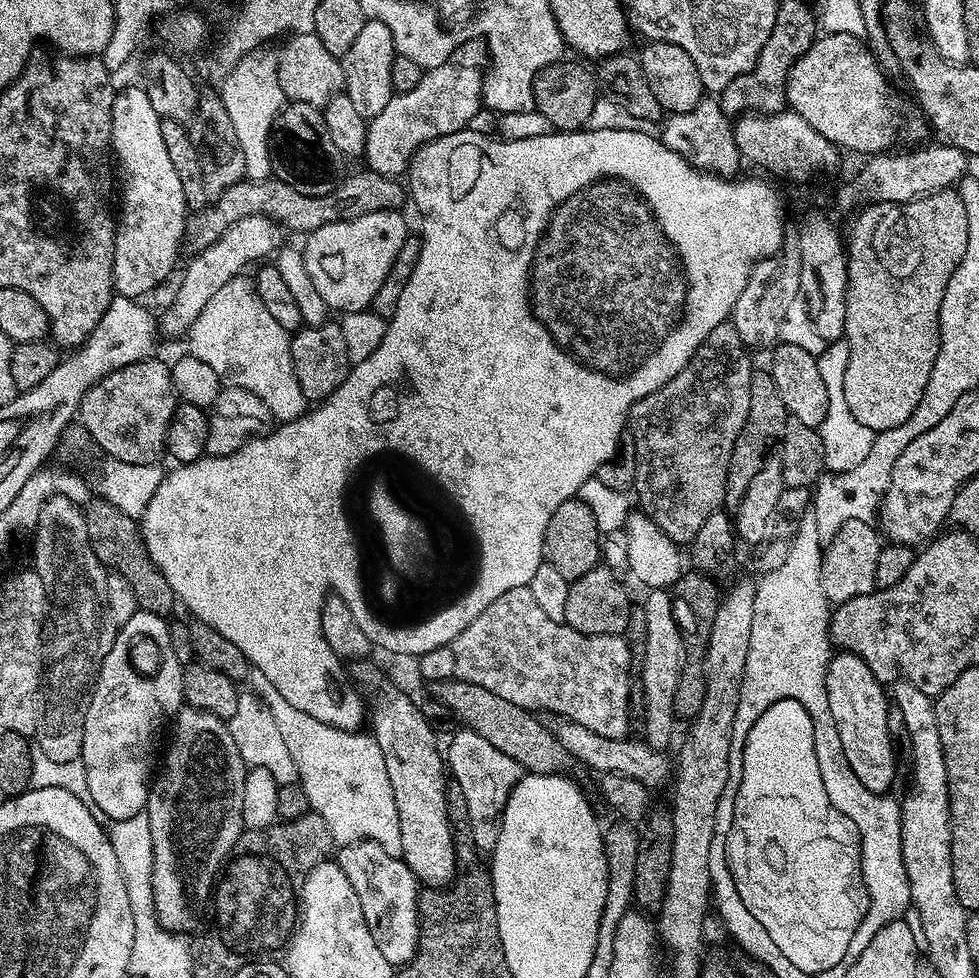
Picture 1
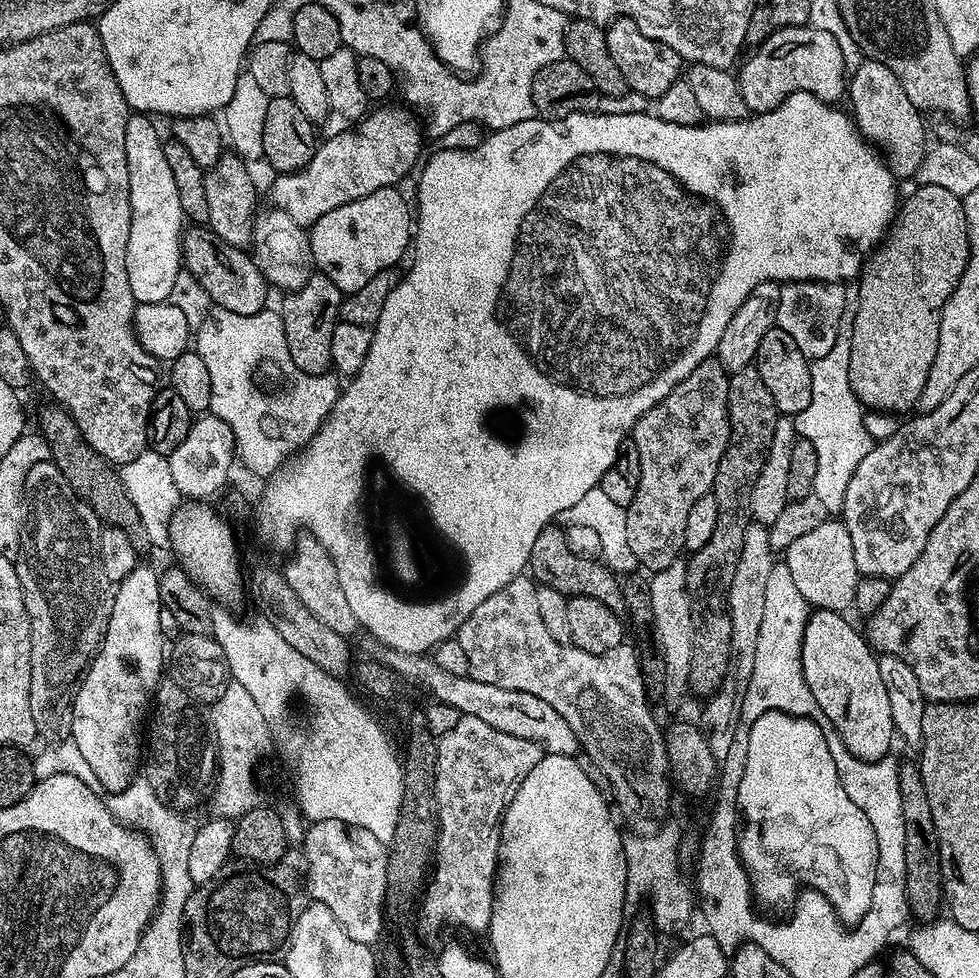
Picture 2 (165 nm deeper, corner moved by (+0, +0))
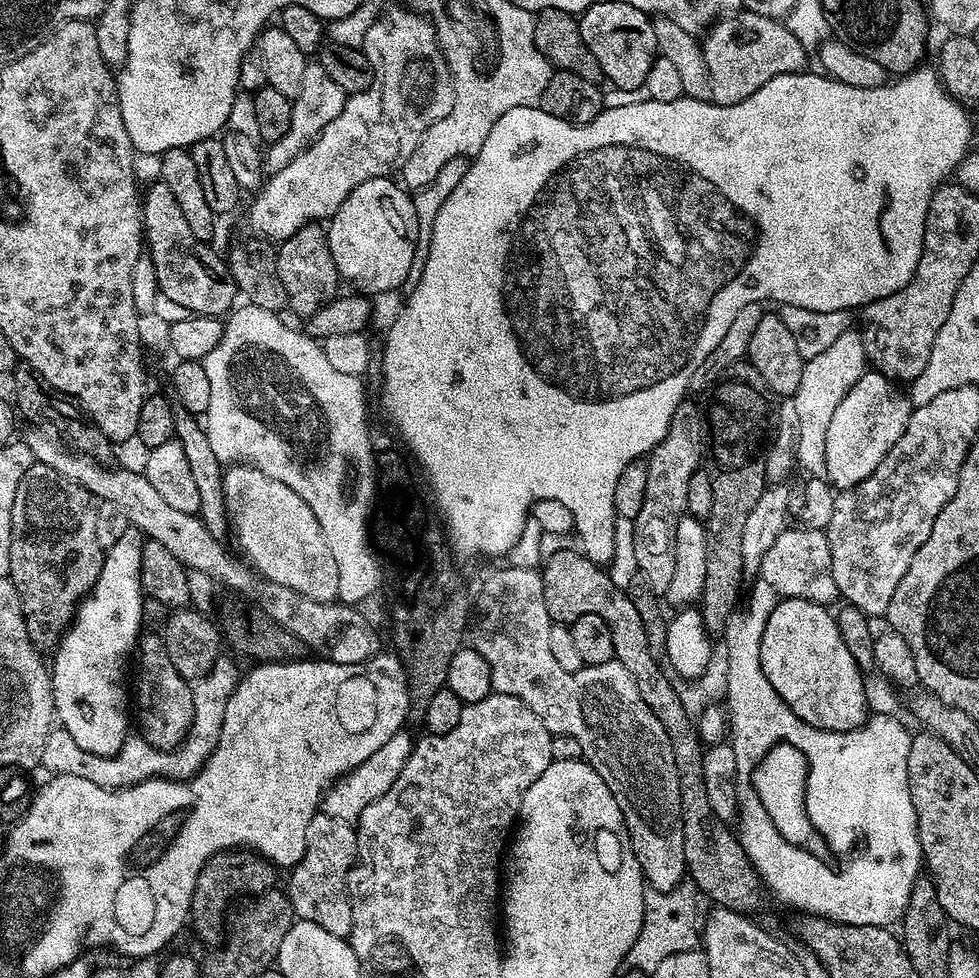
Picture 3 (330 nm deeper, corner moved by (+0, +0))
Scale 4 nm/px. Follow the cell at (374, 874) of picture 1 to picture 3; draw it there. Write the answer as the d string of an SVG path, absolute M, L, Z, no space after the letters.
M323 810L317 811L314 818L310 818L310 826L306 826L306 850L302 858L291 869L286 887L286 895L292 903L292 911L301 920L309 920L322 930L330 930L335 936L348 937L352 933L352 903L348 901L348 871L356 863L356 830L349 821L334 818Z

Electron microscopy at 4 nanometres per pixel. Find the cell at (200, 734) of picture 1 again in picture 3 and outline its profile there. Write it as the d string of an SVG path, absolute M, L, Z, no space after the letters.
M145 631L138 640L140 669L136 672L134 692L134 724L138 734L155 748L177 748L186 738L194 718L194 702L189 681L184 680L169 659L163 635Z

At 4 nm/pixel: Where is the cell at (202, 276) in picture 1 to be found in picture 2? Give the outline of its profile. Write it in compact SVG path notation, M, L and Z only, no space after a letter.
M388 106L377 107L380 108L377 112L369 111L348 132L321 139L306 167L277 175L272 184L271 207L284 211L298 226L308 230L314 222L318 222L322 214L338 206L348 204L351 200L366 198L366 194L374 194L374 190L399 185L399 180L412 167L415 169L421 159L422 124L407 112L407 107L384 107Z

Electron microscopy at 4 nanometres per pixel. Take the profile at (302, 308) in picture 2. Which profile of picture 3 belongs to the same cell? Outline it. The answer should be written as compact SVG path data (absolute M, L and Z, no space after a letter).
M309 222L303 224L290 238L279 241L276 248L276 261L278 262L278 278L282 278L282 286L286 286L288 308L296 316L307 318L313 316L319 308L326 306L331 300L336 299L338 289L342 284L340 271L334 266L334 258L330 254L327 231L319 223Z

